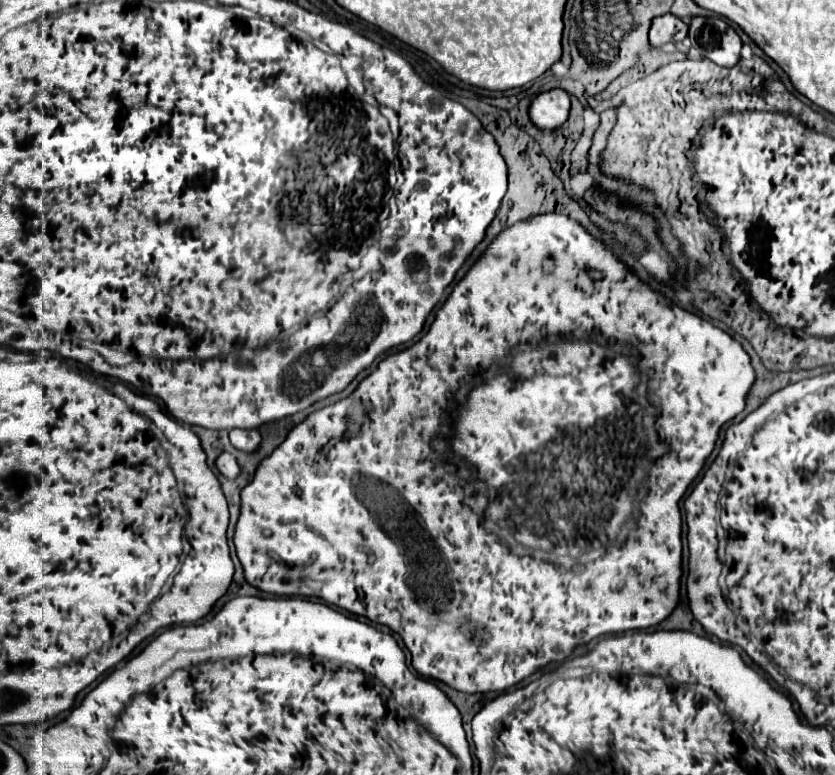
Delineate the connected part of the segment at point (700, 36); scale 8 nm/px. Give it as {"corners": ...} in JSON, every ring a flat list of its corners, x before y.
{"corners":[[694,17,688,39,696,55,720,67,734,67,740,61,742,41,738,33,720,17]]}

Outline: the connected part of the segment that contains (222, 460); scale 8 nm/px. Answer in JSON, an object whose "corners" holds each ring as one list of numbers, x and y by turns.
{"corners":[[220,453,218,459,216,459,216,467,218,467,218,471,220,471,222,475,226,475,228,479,234,479,234,477,240,473,238,463,236,463,236,459,234,459,232,453]]}

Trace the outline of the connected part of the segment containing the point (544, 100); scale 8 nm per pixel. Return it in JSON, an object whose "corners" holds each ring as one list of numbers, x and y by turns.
{"corners":[[550,89,540,93,530,105,530,119,540,129,560,127,570,113,570,95,564,89]]}

